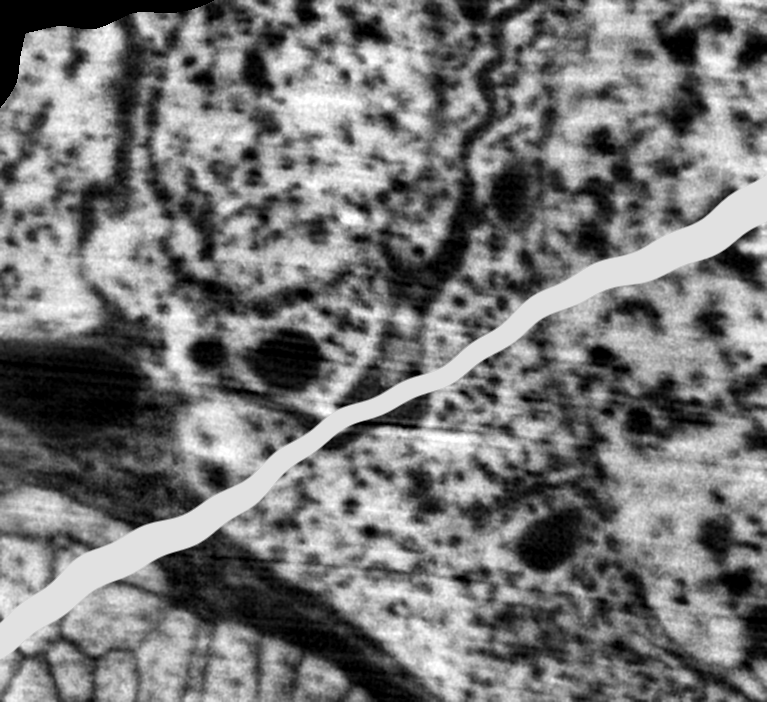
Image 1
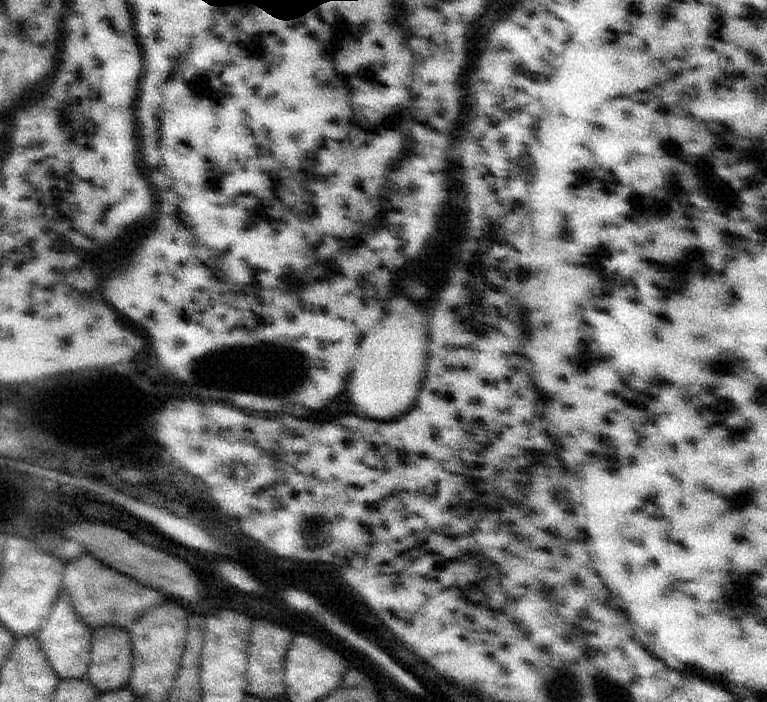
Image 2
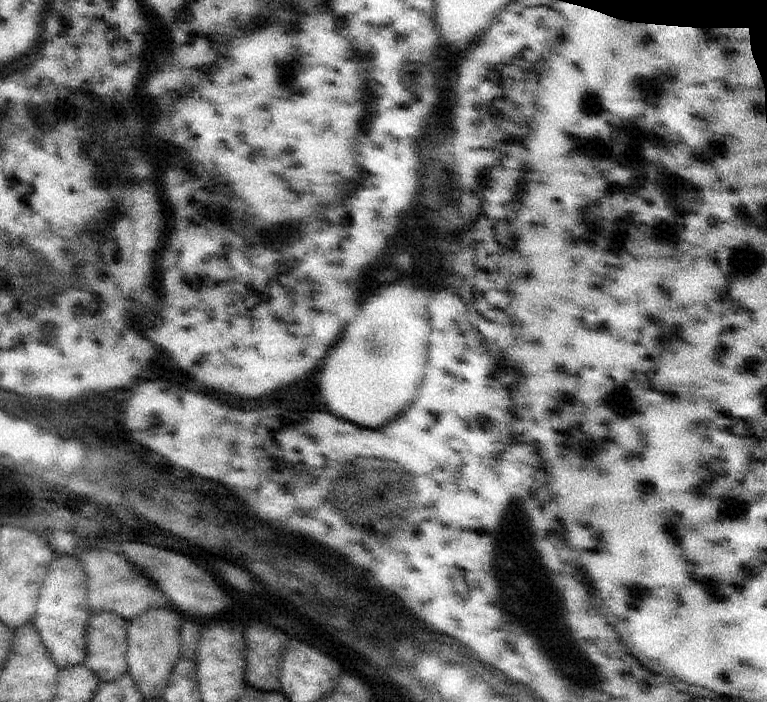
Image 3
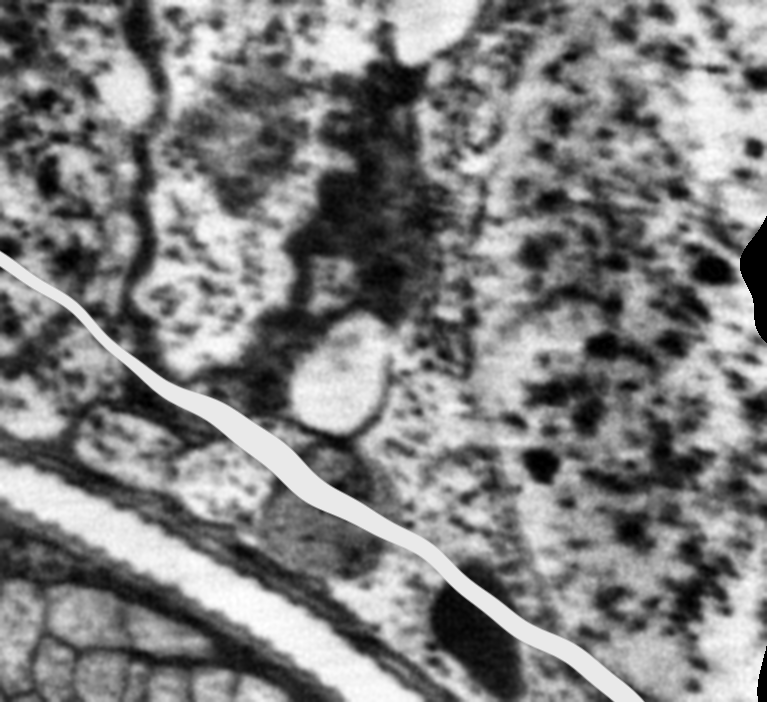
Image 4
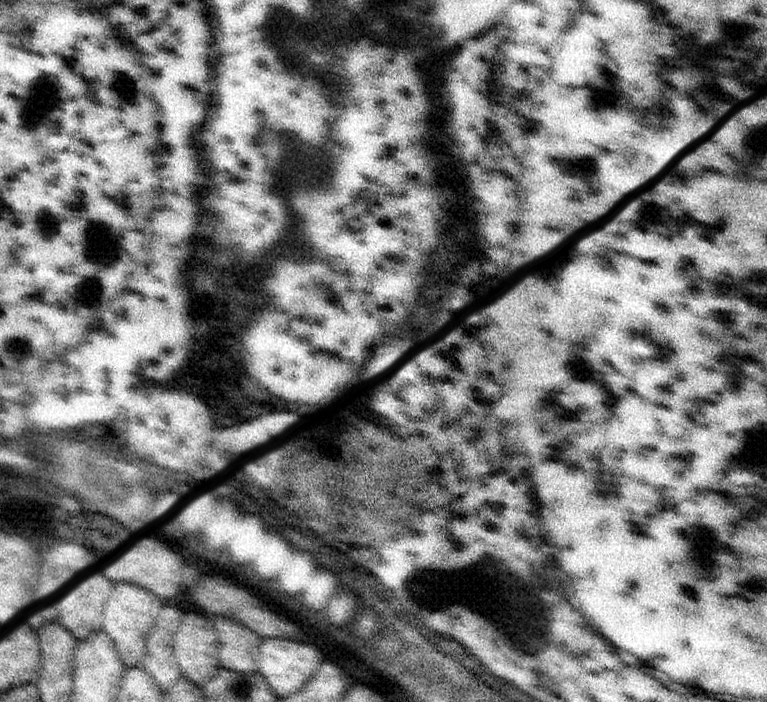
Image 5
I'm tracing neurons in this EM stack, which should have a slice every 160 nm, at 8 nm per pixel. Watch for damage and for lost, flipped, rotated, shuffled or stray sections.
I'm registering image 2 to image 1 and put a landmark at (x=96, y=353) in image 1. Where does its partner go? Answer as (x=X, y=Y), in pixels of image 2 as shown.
(x=105, y=370)

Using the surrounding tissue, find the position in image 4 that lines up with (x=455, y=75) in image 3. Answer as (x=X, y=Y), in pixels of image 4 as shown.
(x=421, y=92)

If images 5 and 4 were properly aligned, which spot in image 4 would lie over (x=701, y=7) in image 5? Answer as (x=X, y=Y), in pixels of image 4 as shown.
(x=665, y=9)

